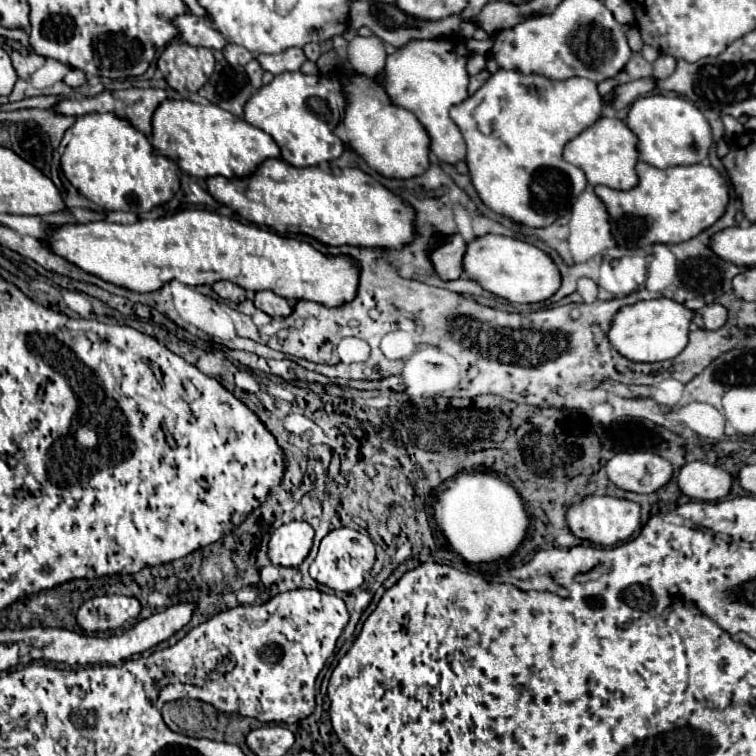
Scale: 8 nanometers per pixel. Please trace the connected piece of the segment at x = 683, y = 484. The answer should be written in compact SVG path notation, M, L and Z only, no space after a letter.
M695 460L681 468L677 482L685 496L713 502L725 498L731 492L733 476L723 468L715 468L703 460Z

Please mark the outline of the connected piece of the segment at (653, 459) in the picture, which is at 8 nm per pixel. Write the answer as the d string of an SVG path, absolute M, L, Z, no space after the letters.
M621 452L607 462L605 470L615 486L639 494L657 492L673 476L673 464L653 452Z

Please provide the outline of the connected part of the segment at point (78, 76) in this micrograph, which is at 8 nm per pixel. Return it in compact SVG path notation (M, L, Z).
M69 70L69 72L67 72L67 76L63 78L63 82L65 82L67 86L71 86L71 88L77 88L77 86L85 84L85 82L87 82L87 78L85 78L85 74L83 74L81 70Z

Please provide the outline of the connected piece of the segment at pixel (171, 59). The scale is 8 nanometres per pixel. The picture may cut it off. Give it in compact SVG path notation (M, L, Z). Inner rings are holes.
M177 40L163 50L157 66L173 90L197 92L213 74L215 58L209 48L197 48Z

